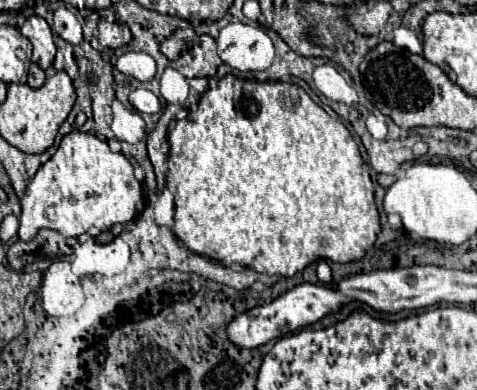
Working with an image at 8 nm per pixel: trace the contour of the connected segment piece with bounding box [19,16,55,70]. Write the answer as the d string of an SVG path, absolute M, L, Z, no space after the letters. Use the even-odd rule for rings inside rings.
M31 16L25 20L25 24L19 30L33 44L33 58L31 60L35 64L39 64L43 70L47 70L55 58L55 42L53 42L53 34L51 34L49 24L39 16Z

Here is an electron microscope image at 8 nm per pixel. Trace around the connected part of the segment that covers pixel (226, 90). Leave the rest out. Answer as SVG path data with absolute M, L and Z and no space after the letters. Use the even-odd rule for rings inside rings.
M231 74L219 80L219 84L207 90L199 102L199 108L185 120L177 120L175 128L169 132L169 170L166 174L166 188L175 198L175 216L173 216L173 234L193 252L219 260L225 266L241 264L265 274L295 276L311 262L323 258L333 262L353 262L361 260L367 250L375 244L377 234L381 232L379 210L373 200L373 182L369 176L369 166L363 162L359 148L351 132L341 124L341 120L331 118L321 106L317 106L309 94L289 82L257 82L257 80L239 80Z

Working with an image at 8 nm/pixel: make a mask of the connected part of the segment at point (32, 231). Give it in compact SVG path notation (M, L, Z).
M71 132L27 184L25 196L21 198L23 212L17 234L21 240L31 242L41 228L51 228L75 238L85 234L91 226L109 230L113 224L135 218L141 196L141 184L133 174L133 164L121 152L113 154L107 142L95 134Z

